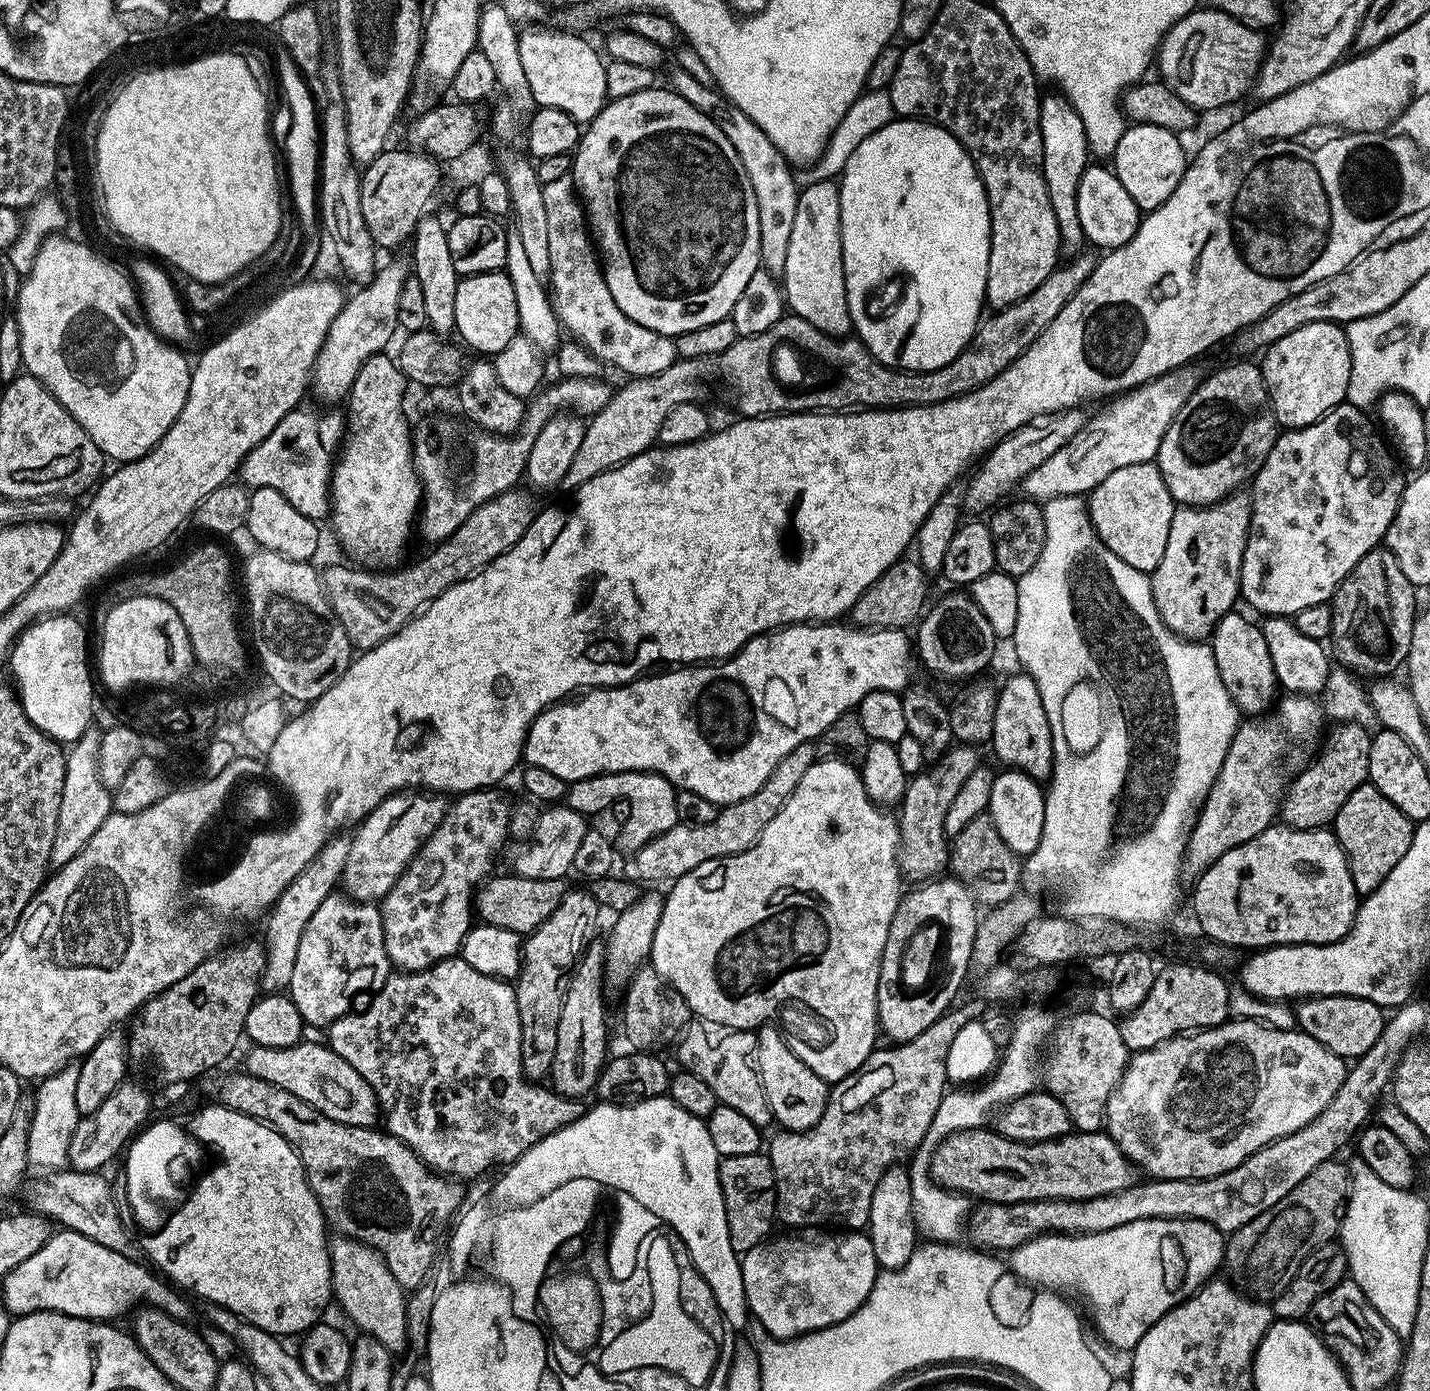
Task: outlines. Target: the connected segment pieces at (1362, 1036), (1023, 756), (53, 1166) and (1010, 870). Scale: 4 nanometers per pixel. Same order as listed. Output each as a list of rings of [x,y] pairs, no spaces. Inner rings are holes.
[[[1309,996],[1294,1008],[1295,1023],[1299,1031],[1310,1034],[1326,1050],[1345,1058],[1359,1058],[1378,1042],[1386,1023],[1385,1009],[1366,998],[1353,996]]]
[[[1020,670],[1017,671],[1017,676],[1012,676],[1004,685],[999,685],[996,694],[996,709],[994,710],[994,730],[992,731],[992,739],[990,741],[990,749],[1001,760],[1003,767],[1008,770],[1015,770],[1018,772],[1025,772],[1030,778],[1039,780],[1041,782],[1047,781],[1052,774],[1052,731],[1050,730],[1050,722],[1046,714],[1046,706],[1042,706],[1042,694],[1038,694],[1038,686],[1034,682],[1034,678],[1030,678],[1027,672]]]
[[[73,1062],[62,1070],[58,1070],[53,1076],[39,1081],[36,1092],[36,1101],[30,1104],[32,1121],[28,1131],[28,1162],[36,1164],[40,1170],[60,1170],[68,1164],[68,1147],[70,1138],[74,1134],[76,1124],[81,1115],[78,1110],[78,1102],[74,1102],[74,1089],[78,1086],[79,1063]]]
[[[985,814],[972,819],[957,836],[951,837],[948,863],[955,879],[963,882],[972,892],[977,905],[995,906],[1004,904],[1021,891],[1022,884],[1022,860],[1002,842],[994,822]]]

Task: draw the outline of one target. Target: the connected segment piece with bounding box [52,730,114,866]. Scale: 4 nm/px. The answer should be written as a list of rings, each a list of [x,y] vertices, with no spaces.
[[[89,730],[67,749],[64,761],[64,785],[62,786],[62,806],[58,806],[58,830],[54,832],[52,864],[59,866],[70,862],[94,838],[94,830],[112,811],[112,792],[100,777],[98,757],[100,755],[101,733]]]

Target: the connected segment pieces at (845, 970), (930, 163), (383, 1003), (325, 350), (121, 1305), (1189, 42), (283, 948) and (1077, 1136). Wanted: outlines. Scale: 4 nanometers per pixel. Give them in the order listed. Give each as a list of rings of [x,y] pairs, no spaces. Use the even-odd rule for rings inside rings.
[[[820,758],[802,774],[802,782],[790,794],[786,806],[774,814],[770,826],[762,830],[756,842],[744,852],[726,858],[714,858],[710,862],[702,862],[702,866],[694,866],[686,875],[680,876],[671,885],[672,888],[664,896],[662,918],[658,922],[658,930],[654,930],[654,942],[650,966],[662,974],[662,978],[688,1004],[689,1013],[701,1020],[709,1020],[711,1024],[721,1024],[724,1028],[759,1029],[775,1017],[778,1006],[782,1006],[790,998],[804,996],[812,1008],[820,1008],[824,1016],[832,1016],[832,1024],[836,1024],[836,1040],[832,1040],[832,1048],[828,1052],[813,1050],[808,1056],[806,1066],[818,1074],[828,1085],[837,1084],[842,1078],[854,1074],[868,1063],[870,1054],[878,1047],[878,974],[882,966],[882,950],[886,950],[886,936],[890,934],[890,922],[894,922],[894,910],[898,910],[898,902],[902,895],[900,880],[900,825],[895,815],[874,804],[866,794],[859,771],[848,765],[844,758]]]
[[[894,118],[882,130],[874,130],[866,142],[850,154],[843,172],[838,177],[840,185],[840,233],[842,234],[842,258],[844,259],[844,277],[846,278],[846,302],[850,310],[855,335],[860,335],[859,343],[875,360],[881,360],[888,368],[901,368],[903,372],[925,372],[938,370],[946,366],[960,351],[969,347],[981,323],[980,307],[985,307],[986,270],[990,262],[990,234],[992,219],[988,213],[986,190],[980,181],[978,170],[968,151],[947,132],[941,124],[930,120],[915,118]]]
[[[453,958],[438,962],[432,968],[421,972],[397,971],[395,974],[389,975],[388,981],[372,998],[373,1000],[361,1012],[349,1011],[348,1015],[338,1018],[333,1024],[328,1025],[326,1043],[329,1048],[334,1050],[334,1054],[346,1058],[346,1062],[350,1062],[350,1066],[354,1066],[354,1070],[358,1070],[358,1074],[362,1074],[362,1078],[366,1078],[366,1082],[374,1090],[376,1100],[380,1104],[382,1124],[388,1135],[398,1138],[403,1144],[410,1146],[410,1150],[414,1150],[418,1159],[428,1165],[433,1172],[439,1172],[442,1176],[455,1178],[461,1182],[469,1182],[468,1180],[482,1175],[487,1168],[492,1168],[495,1164],[500,1164],[499,1166],[511,1164],[519,1156],[526,1154],[526,1150],[530,1150],[538,1142],[542,1142],[542,1138],[546,1138],[550,1134],[570,1126],[570,1122],[582,1118],[582,1114],[586,1110],[583,1099],[560,1096],[557,1092],[553,1092],[551,1087],[541,1086],[524,1075],[522,1070],[522,1022],[518,1018],[515,987],[507,979],[479,973],[465,960]]]
[[[407,263],[388,264],[379,269],[367,284],[357,287],[356,293],[345,299],[340,313],[330,324],[323,346],[312,368],[310,377],[311,395],[316,395],[328,406],[336,406],[343,401],[352,388],[358,370],[366,362],[366,358],[379,356],[392,340],[392,335],[398,332],[398,298],[402,295],[402,286],[410,278],[410,268]]]
[[[60,1230],[57,1236],[56,1233],[49,1235],[38,1254],[30,1254],[22,1266],[3,1276],[2,1304],[13,1317],[31,1312],[61,1312],[83,1320],[116,1322],[127,1308],[149,1306],[161,1308],[175,1320],[191,1321],[192,1304],[188,1298],[161,1279],[147,1263],[136,1262],[131,1256],[98,1246],[98,1242],[82,1234]]]
[[[1197,7],[1195,12],[1183,16],[1161,40],[1158,49],[1159,79],[1168,85],[1170,91],[1178,94],[1182,102],[1201,113],[1208,112],[1211,108],[1224,108],[1227,104],[1234,103],[1239,96],[1244,96],[1247,92],[1249,95],[1266,51],[1266,40],[1260,36],[1263,35],[1257,29],[1243,24],[1241,20],[1235,20],[1230,14],[1220,12],[1217,8]]]
[[[337,834],[328,840],[326,846],[318,850],[310,866],[306,866],[306,870],[302,870],[302,874],[298,874],[286,890],[282,890],[267,913],[268,929],[262,935],[264,970],[260,973],[260,986],[265,993],[280,994],[287,989],[290,977],[294,975],[294,957],[298,954],[298,942],[302,942],[302,930],[306,930],[306,922],[314,918],[314,910],[318,910],[318,906],[322,906],[322,902],[337,891],[351,845],[352,838],[348,834]]]
[[[987,1127],[962,1128],[937,1144],[928,1161],[928,1174],[953,1194],[977,1196],[977,1201],[994,1204],[1102,1198],[1126,1190],[1138,1180],[1137,1169],[1104,1130],[1077,1131],[1056,1140],[1023,1144]]]

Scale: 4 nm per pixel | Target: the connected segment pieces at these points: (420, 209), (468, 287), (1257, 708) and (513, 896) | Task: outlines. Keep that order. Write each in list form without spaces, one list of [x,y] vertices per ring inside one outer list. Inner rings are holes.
[[[386,150],[374,158],[363,169],[360,178],[360,205],[362,206],[362,218],[366,221],[366,230],[370,230],[370,238],[375,242],[377,249],[396,248],[400,243],[407,241],[416,231],[418,222],[426,215],[424,203],[436,192],[440,184],[440,168],[433,157],[415,150],[408,152],[392,152]]]
[[[507,271],[487,272],[465,276],[458,282],[458,294],[454,294],[455,331],[476,351],[476,354],[495,354],[506,350],[520,332],[518,302],[514,298],[514,286],[510,286]]]
[[[1239,611],[1227,612],[1216,624],[1213,630],[1210,643],[1212,653],[1218,666],[1218,674],[1230,694],[1230,698],[1236,703],[1241,713],[1249,717],[1256,718],[1261,714],[1267,713],[1273,707],[1274,701],[1278,696],[1278,685],[1276,683],[1276,671],[1274,662],[1270,662],[1270,650],[1266,650],[1266,638],[1264,637],[1263,627],[1259,623],[1251,624],[1244,616],[1239,616]]]
[[[493,874],[476,889],[474,912],[483,923],[514,931],[524,938],[528,933],[538,930],[538,926],[542,926],[542,922],[546,922],[546,918],[558,910],[562,898],[570,888],[564,880],[507,875]]]

